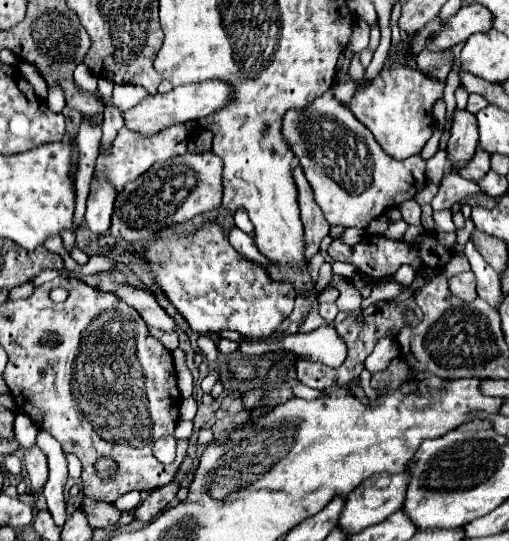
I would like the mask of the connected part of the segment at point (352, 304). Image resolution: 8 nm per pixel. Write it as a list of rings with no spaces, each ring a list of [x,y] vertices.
[[[333,276],[331,284],[335,284],[339,288],[339,298],[337,298],[337,306],[339,310],[351,310],[353,316],[359,316],[359,306],[361,306],[361,294],[353,288],[353,284],[349,284],[347,280],[343,280],[341,276]]]

